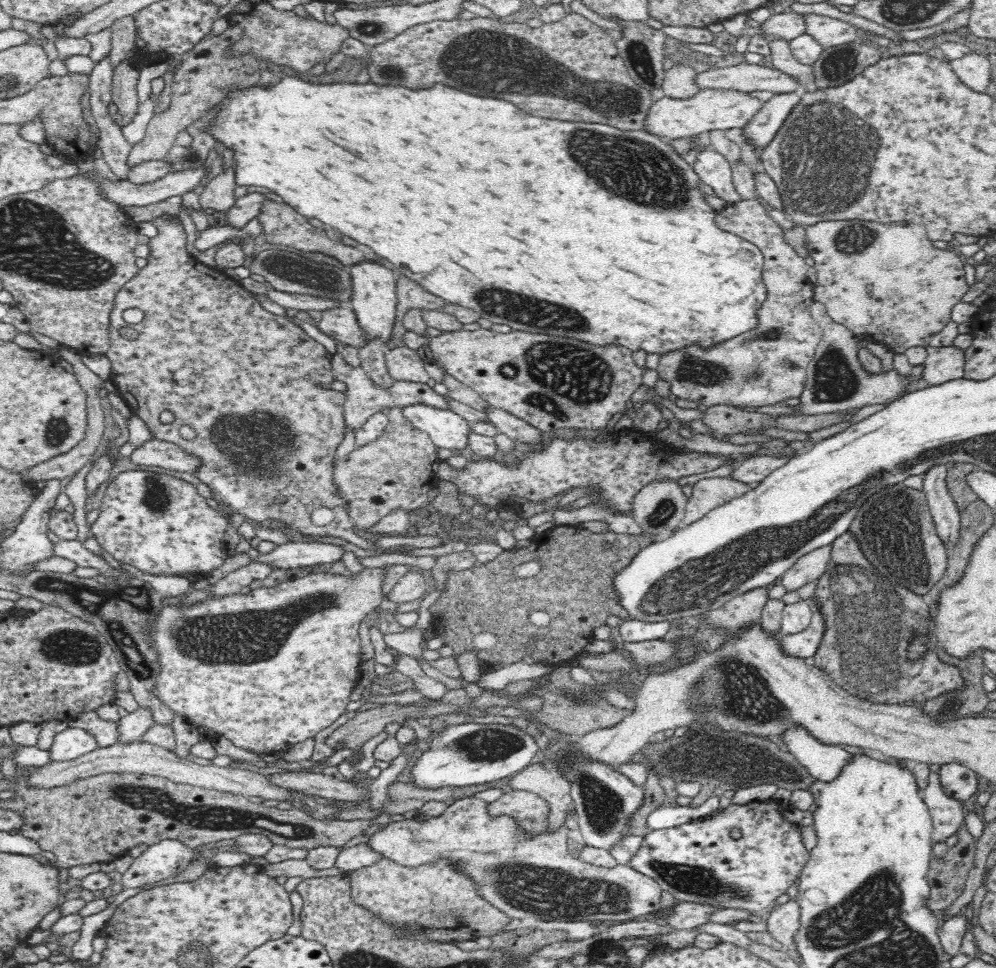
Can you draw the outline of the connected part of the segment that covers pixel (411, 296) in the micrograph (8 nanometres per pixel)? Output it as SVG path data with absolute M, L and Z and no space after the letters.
M400 275L396 283L397 304L396 304L396 324L394 327L394 338L387 343L386 349L404 345L402 336L406 332L402 318L407 310L413 308L440 309L447 304L446 300L428 292L421 284L414 282L407 276Z

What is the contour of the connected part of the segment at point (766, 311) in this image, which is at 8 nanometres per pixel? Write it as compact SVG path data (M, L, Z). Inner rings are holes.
M741 199L727 203L724 208L714 210L715 223L720 229L755 244L764 257L762 281L766 294L760 308L756 308L757 326L750 332L744 332L736 338L730 338L710 347L702 347L693 342L688 347L669 351L660 356L657 368L662 380L670 383L671 393L682 399L697 402L698 405L730 405L730 406L768 406L782 404L790 398L798 398L807 382L807 367L811 362L815 349L823 338L823 329L812 319L808 310L815 300L811 291L812 285L806 277L809 266L798 253L782 241L782 229L766 213L767 206L758 199Z

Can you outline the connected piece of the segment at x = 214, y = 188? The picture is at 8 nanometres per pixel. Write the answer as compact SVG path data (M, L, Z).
M230 167L204 186L203 192L195 202L198 202L202 209L214 208L226 212L235 203L234 188L236 188L234 169Z

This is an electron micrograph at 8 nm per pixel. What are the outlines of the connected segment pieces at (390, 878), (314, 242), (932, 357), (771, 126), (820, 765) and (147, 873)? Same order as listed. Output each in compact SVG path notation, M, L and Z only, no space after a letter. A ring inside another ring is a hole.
M384 857L377 864L354 871L351 878L351 895L393 926L416 926L424 938L434 942L453 943L493 937L504 930L511 918L478 896L472 879L462 875L445 860L406 867Z
M271 199L264 200L260 212L256 214L256 219L261 225L263 239L270 244L282 244L302 252L320 252L336 258L347 267L366 261L382 265L381 258L376 256L376 253L372 252L367 246L359 244L357 247L352 247L342 243L343 239L340 240L338 236L332 236L325 230L314 227L308 221L308 218L298 214L290 205L284 202Z
M954 344L951 346L934 348L926 346L928 357L924 363L921 385L935 386L963 378L966 364L966 350Z
M800 92L773 95L742 128L746 142L752 143L758 150L768 146L800 98Z
M802 727L788 729L779 741L818 780L830 782L850 760L850 753L838 745L820 743Z
M164 839L148 845L132 865L122 874L122 888L136 888L142 884L174 878L184 872L195 858L194 850L179 840Z

